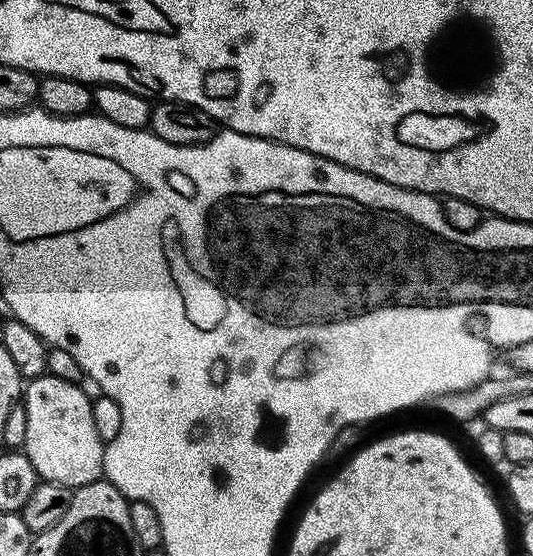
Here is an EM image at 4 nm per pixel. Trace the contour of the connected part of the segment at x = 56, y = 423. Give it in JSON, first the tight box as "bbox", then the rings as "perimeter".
{"bbox":[24,373,104,488],"perimeter":[[[45,373],[40,378],[31,378],[24,386],[24,405],[26,407],[26,441],[24,453],[32,460],[32,468],[44,482],[55,482],[61,486],[77,488],[89,482],[99,481],[102,474],[102,452],[104,438],[98,435],[98,422],[90,407],[90,398],[76,382],[53,378]]]}

